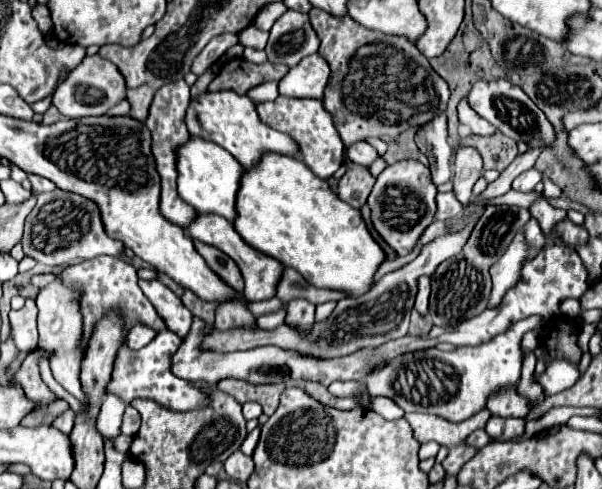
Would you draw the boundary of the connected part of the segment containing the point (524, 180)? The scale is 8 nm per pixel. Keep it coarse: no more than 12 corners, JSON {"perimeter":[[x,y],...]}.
{"perimeter":[[537,169],[521,173],[513,181],[515,191],[533,191],[543,179]]}

